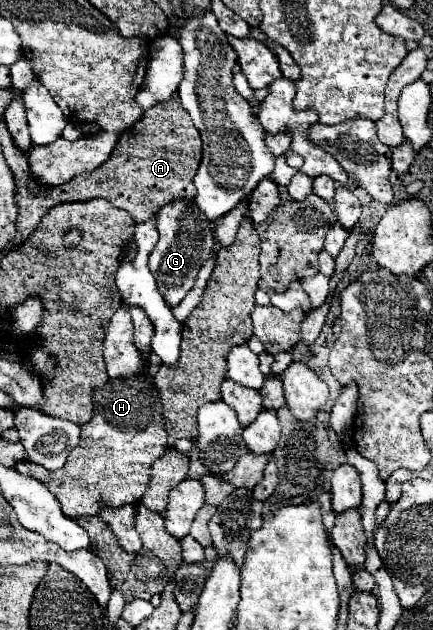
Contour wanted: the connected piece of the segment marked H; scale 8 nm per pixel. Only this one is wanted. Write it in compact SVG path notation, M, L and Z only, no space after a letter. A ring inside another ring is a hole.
M122 378L108 382L102 390L94 392L94 398L94 416L82 426L80 442L60 470L52 472L30 460L16 466L20 474L44 482L58 498L62 512L70 518L80 518L84 514L94 516L100 508L100 500L112 506L140 502L150 484L152 464L168 448L160 394L148 378Z

